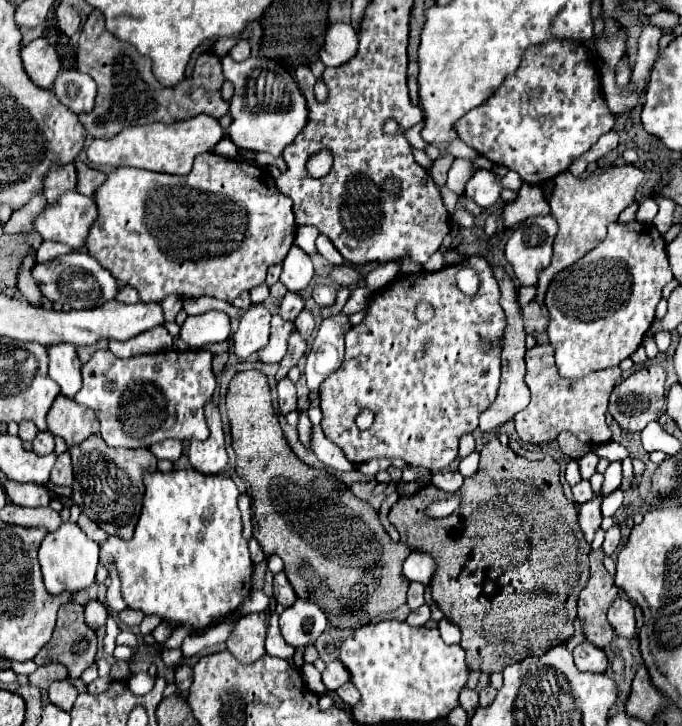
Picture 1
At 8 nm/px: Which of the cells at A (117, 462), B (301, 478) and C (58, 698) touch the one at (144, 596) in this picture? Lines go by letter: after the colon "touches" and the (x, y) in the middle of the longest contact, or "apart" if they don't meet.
A: touches (138, 516)
B: touches (251, 578)
C: apart

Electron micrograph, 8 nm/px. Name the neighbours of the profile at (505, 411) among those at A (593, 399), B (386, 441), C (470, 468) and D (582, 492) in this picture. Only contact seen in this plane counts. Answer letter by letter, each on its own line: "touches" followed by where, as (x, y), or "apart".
A: touches (526, 385)
B: touches (501, 344)
C: apart
D: apart

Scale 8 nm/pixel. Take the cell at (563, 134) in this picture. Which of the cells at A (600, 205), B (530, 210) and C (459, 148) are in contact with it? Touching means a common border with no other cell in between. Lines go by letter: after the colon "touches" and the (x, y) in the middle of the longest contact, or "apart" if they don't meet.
A: touches (560, 173)
B: touches (532, 183)
C: touches (471, 146)

